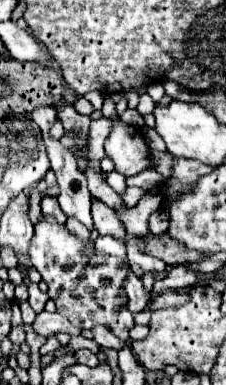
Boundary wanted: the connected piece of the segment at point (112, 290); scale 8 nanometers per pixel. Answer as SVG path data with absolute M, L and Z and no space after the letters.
M45 220L35 226L35 234L29 246L29 256L35 270L47 282L49 298L57 304L57 312L63 314L73 326L93 328L95 324L107 326L123 342L129 340L129 330L135 326L133 314L125 308L127 296L123 294L123 280L127 276L129 262L117 258L83 258L85 242L67 232L55 220Z

